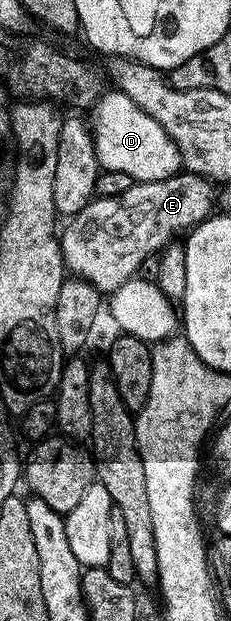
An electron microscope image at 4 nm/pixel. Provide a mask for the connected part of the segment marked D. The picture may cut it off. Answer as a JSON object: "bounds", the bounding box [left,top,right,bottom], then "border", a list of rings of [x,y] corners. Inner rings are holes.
{"bounds":[93,89,183,183],"border":[[[119,89],[104,93],[93,107],[95,122],[93,133],[99,164],[103,170],[125,172],[136,183],[156,182],[173,178],[180,173],[183,157],[179,155],[177,144],[167,135],[165,128],[149,116]]]}

